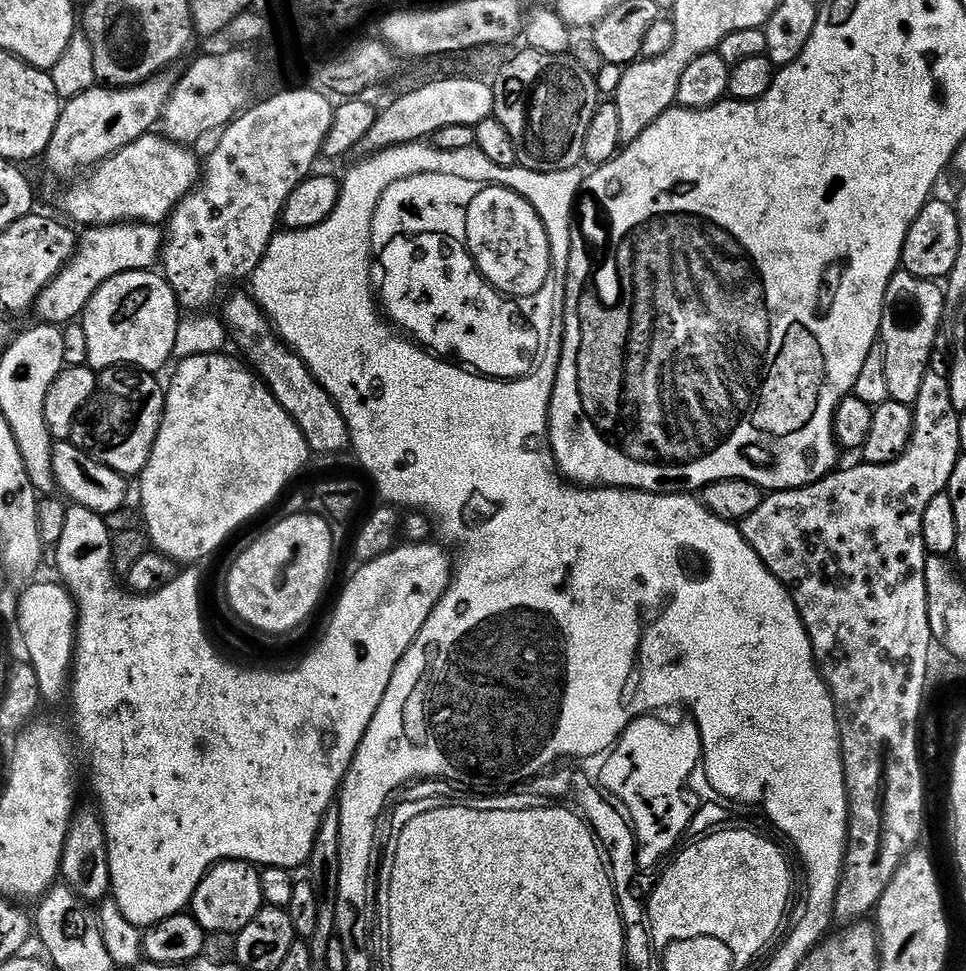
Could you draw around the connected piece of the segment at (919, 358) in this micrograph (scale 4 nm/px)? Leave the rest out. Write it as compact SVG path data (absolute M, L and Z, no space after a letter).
M903 270L896 271L890 278L886 286L886 298L878 337L879 347L883 348L886 354L888 399L897 400L909 406L915 405L918 390L922 390L922 378L926 378L933 355L937 351L936 335L940 332L940 319L944 316L944 308L946 309L946 292L937 281L923 280Z

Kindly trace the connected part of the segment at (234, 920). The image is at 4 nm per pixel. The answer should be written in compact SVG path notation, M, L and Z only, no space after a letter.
M221 860L209 868L192 895L191 915L208 934L235 934L251 922L265 907L260 868L246 860Z

